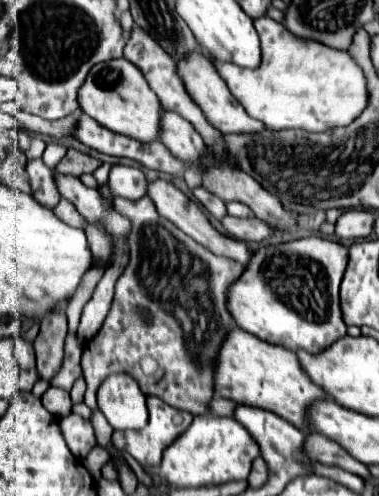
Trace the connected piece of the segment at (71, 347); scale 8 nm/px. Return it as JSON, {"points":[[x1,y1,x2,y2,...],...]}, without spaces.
{"points":[[67,334,65,340,65,360,63,366,59,370,59,374,51,380,51,386,63,388,63,390,71,390,71,386,75,384,75,380,81,376,81,352,83,352,83,344,77,340,75,334]]}

